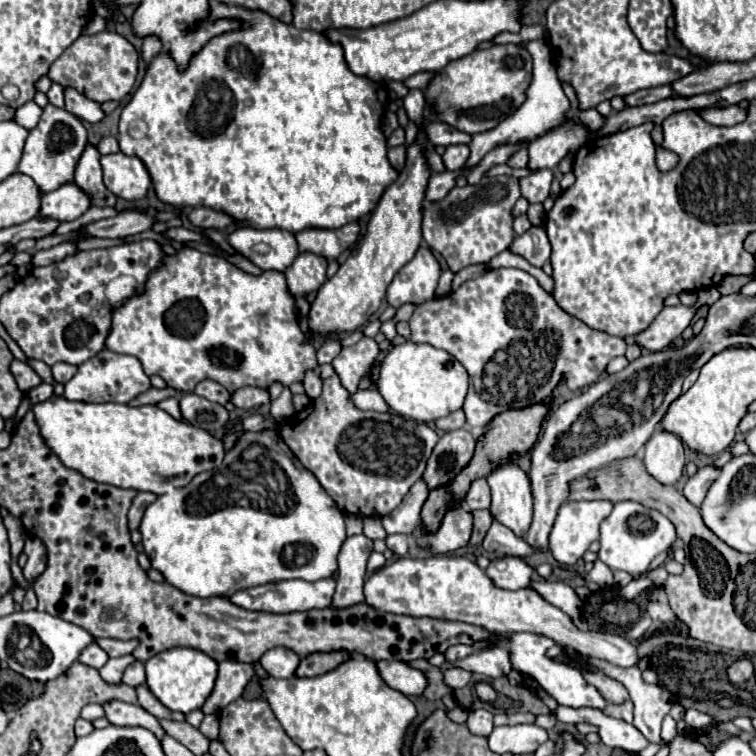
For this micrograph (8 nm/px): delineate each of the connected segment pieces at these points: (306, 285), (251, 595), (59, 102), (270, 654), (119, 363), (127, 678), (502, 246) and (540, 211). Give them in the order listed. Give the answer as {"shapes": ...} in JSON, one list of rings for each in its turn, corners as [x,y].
{"shapes":[[[[311,252],[299,254],[295,262],[285,270],[287,286],[295,296],[297,312],[301,318],[307,318],[307,312],[309,312],[307,294],[315,292],[327,280],[325,274],[327,274],[327,260]]],[[[331,578],[307,582],[307,580],[283,580],[279,584],[263,584],[235,592],[229,598],[235,606],[259,612],[303,612],[311,608],[329,608],[331,604]]],[[[51,84],[49,92],[47,92],[47,100],[49,100],[53,106],[61,108],[61,106],[65,104],[65,102],[63,102],[63,88],[61,88],[59,84]]],[[[271,648],[261,656],[261,666],[273,678],[291,678],[299,666],[299,656],[289,648]]],[[[101,350],[97,356],[89,358],[77,368],[77,374],[65,384],[63,396],[67,400],[83,400],[83,402],[117,402],[127,404],[141,392],[149,390],[149,376],[143,372],[139,360],[135,356],[117,354],[111,350]]],[[[135,662],[135,664],[131,664],[131,666],[127,666],[127,670],[123,672],[123,682],[125,684],[129,684],[129,686],[139,686],[139,684],[143,684],[145,682],[145,666],[143,666],[143,662]]],[[[485,176],[475,186],[455,186],[443,200],[423,206],[423,240],[447,260],[453,272],[471,264],[489,262],[493,256],[507,250],[515,238],[511,224],[515,220],[513,206],[519,196],[519,180],[513,176]]],[[[530,204],[527,217],[532,225],[540,225],[543,223],[545,211],[542,204]]]]}

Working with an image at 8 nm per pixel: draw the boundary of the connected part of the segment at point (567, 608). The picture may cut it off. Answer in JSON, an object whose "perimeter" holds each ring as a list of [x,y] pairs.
{"perimeter":[[[541,580],[541,582],[531,582],[531,588],[537,590],[549,604],[561,608],[569,618],[577,618],[579,616],[581,600],[573,592],[573,588],[567,586],[565,582]]]}

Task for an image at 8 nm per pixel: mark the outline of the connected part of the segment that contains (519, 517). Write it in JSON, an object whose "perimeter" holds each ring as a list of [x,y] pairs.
{"perimeter":[[[507,462],[487,476],[491,486],[491,514],[497,522],[525,538],[533,520],[533,496],[527,474],[515,464]]]}

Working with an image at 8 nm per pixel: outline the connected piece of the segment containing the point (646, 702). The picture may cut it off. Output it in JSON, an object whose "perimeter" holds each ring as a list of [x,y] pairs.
{"perimeter":[[[583,658],[583,664],[589,664],[611,678],[619,680],[631,694],[631,700],[635,704],[635,720],[633,726],[653,744],[661,744],[661,720],[665,712],[671,710],[671,704],[677,702],[677,698],[657,686],[657,684],[645,684],[641,680],[639,668],[619,668],[613,664],[607,664],[605,660],[593,660],[593,658]]]}

